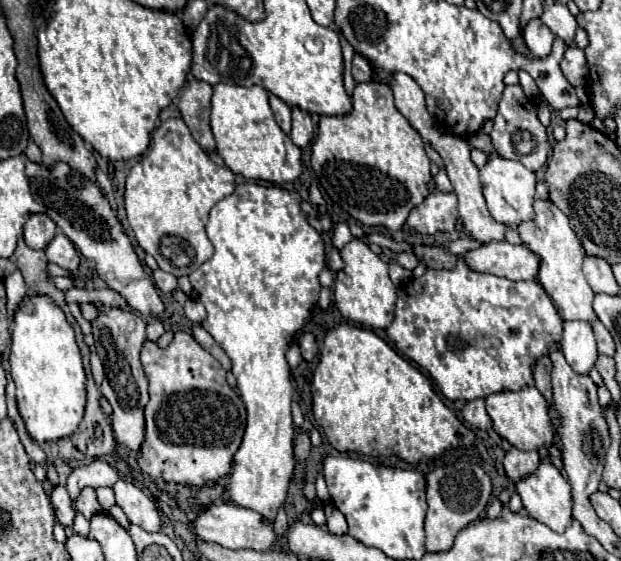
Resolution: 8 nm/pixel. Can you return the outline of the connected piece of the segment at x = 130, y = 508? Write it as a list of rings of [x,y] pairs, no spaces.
[[[120,479],[114,485],[114,493],[116,493],[116,505],[122,507],[130,523],[142,527],[148,533],[160,531],[158,505],[152,497],[146,497],[136,485],[124,479]]]

